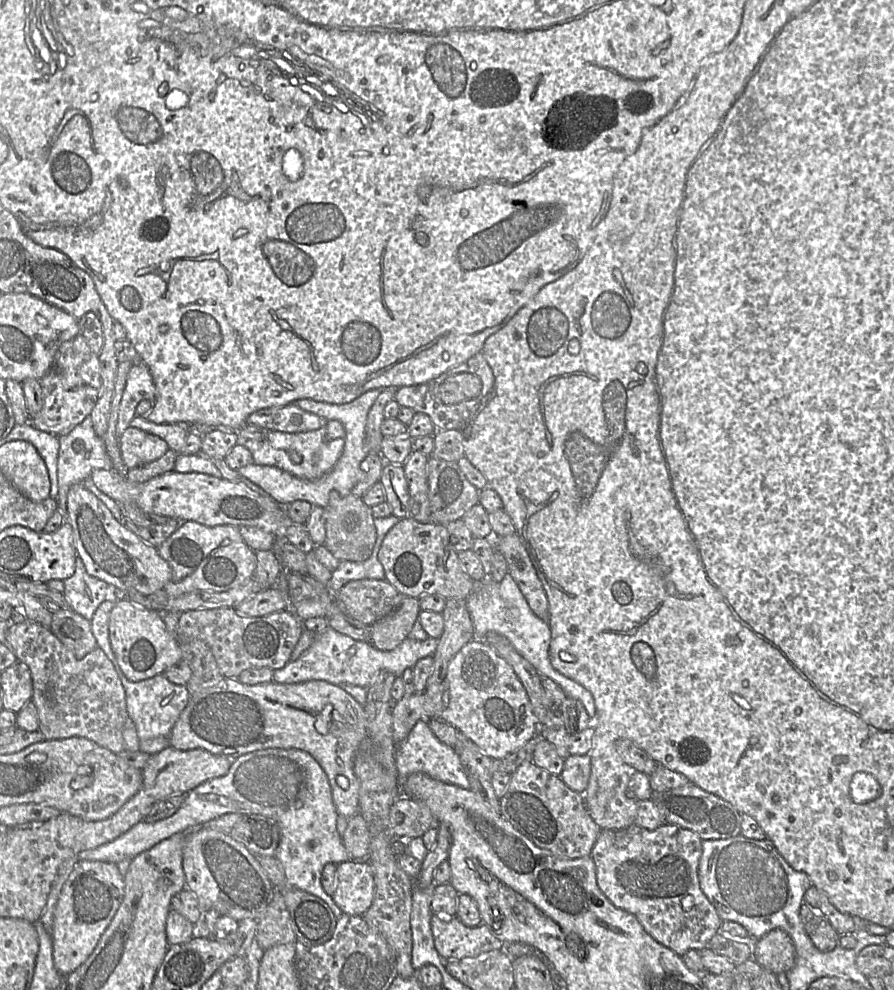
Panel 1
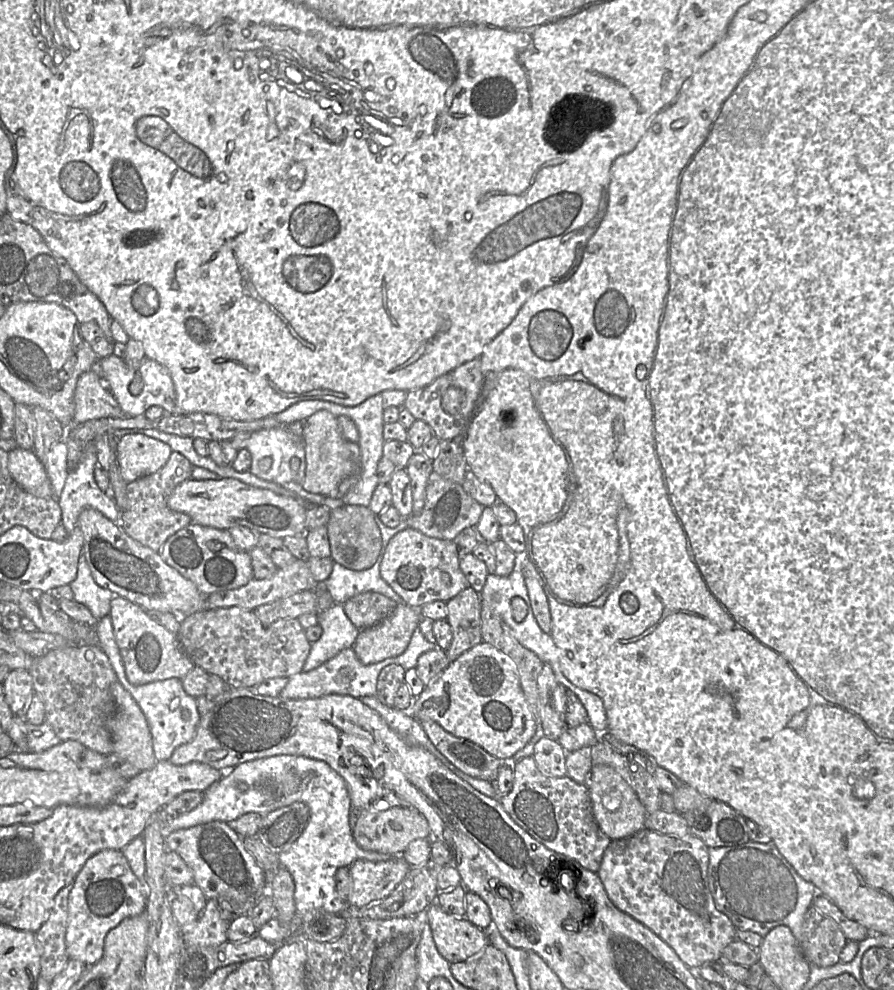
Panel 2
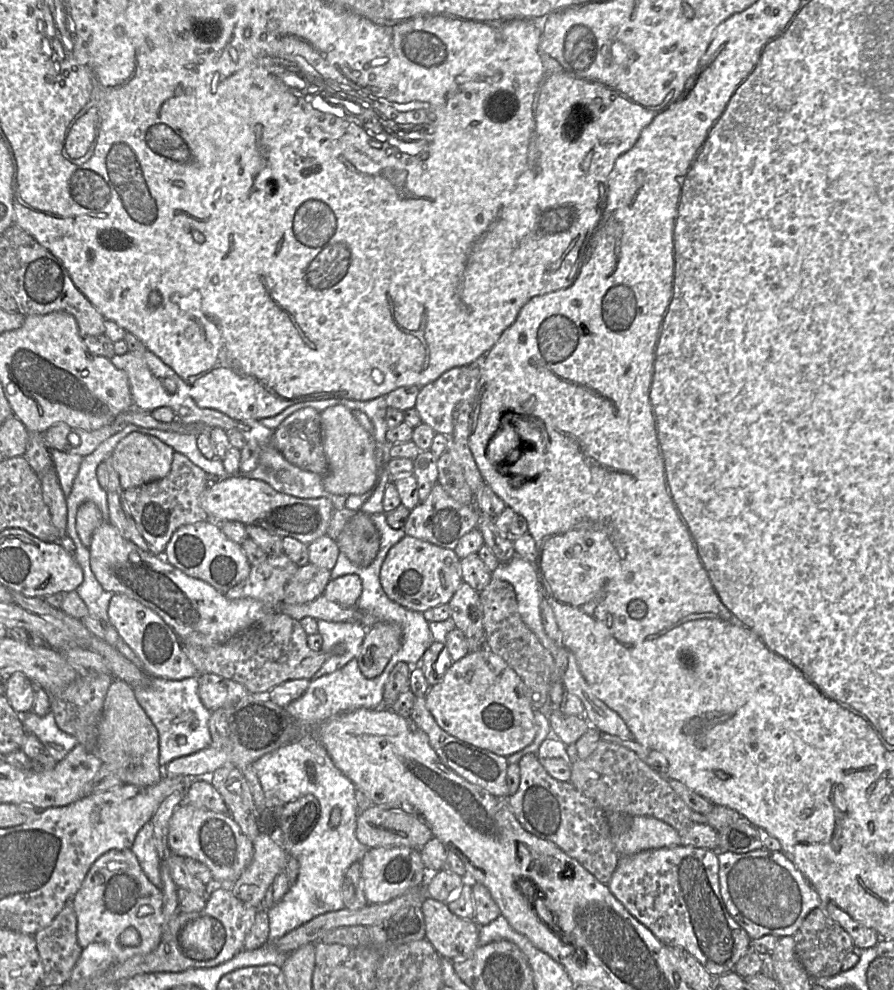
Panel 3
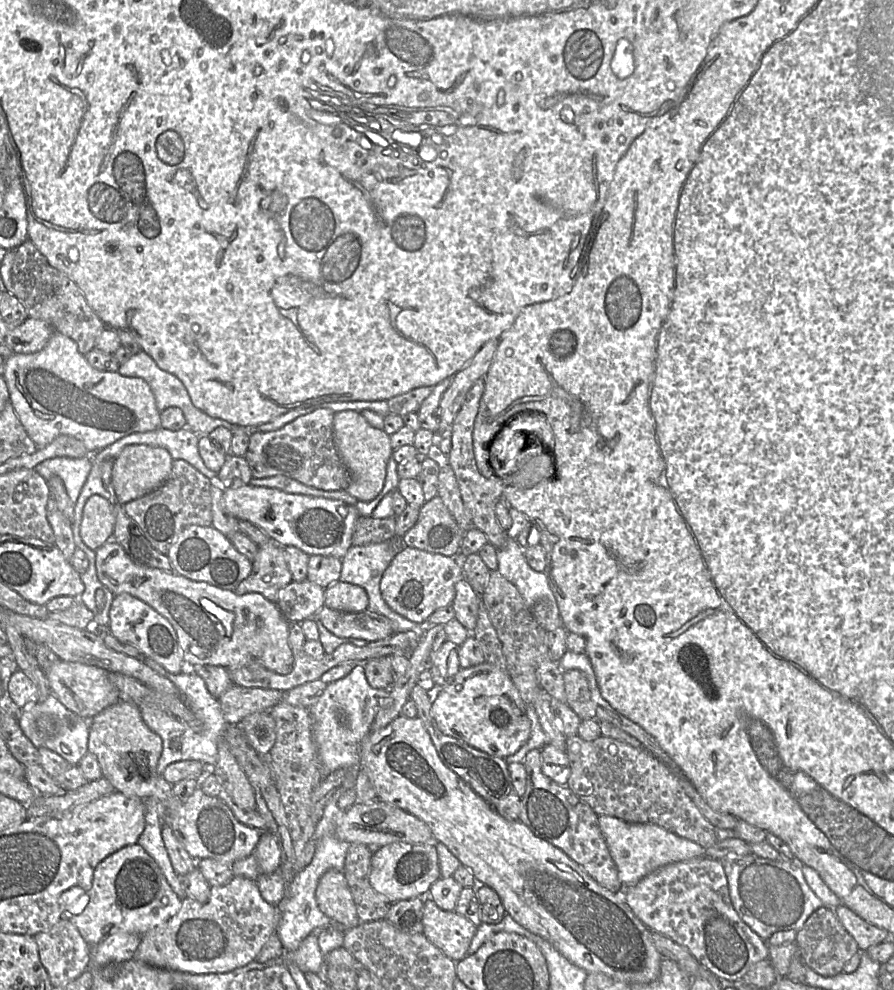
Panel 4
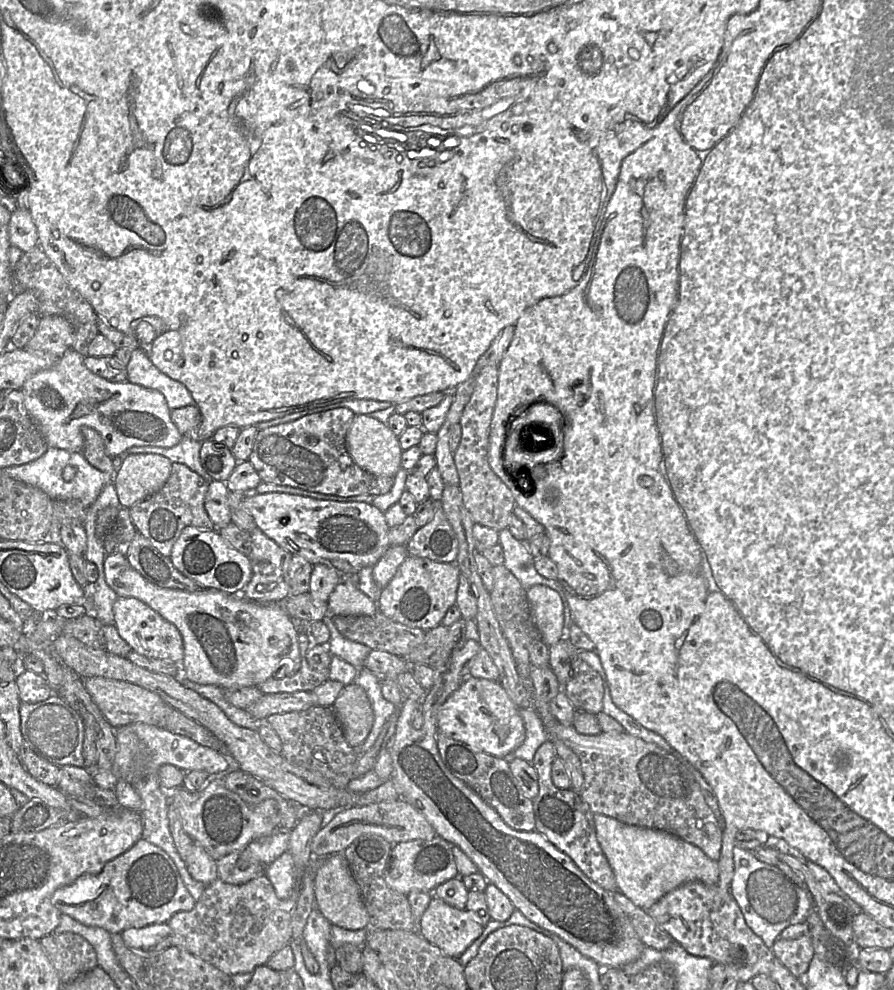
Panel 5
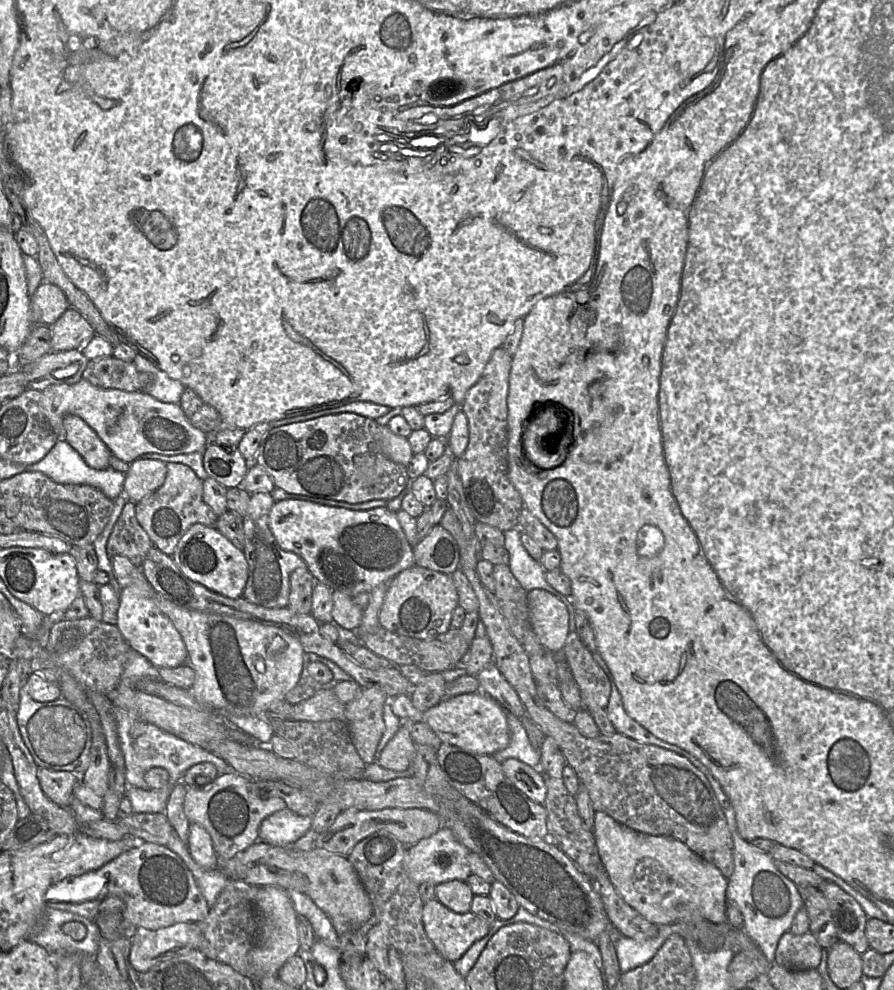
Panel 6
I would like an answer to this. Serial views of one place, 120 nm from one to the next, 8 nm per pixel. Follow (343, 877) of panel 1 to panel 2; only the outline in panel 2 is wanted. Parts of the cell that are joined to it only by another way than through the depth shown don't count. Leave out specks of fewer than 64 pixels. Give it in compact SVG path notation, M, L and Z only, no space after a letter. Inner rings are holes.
M401 855L379 862L363 859L354 861L349 866L352 887L347 904L361 908L383 900L411 868Z

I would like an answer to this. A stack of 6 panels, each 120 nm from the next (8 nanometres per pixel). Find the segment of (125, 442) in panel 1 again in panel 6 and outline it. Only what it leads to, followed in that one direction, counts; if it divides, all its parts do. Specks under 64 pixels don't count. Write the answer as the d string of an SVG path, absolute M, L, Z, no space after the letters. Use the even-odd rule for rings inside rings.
M146 458L136 459L125 473L123 494L129 501L138 503L159 489L166 475L166 463Z

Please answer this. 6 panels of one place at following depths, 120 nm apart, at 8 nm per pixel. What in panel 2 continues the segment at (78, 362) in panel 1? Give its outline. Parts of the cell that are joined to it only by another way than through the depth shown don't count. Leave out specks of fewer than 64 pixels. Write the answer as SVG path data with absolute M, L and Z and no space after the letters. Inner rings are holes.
M93 371L84 372L79 377L74 402L73 424L80 424L91 419L125 416L102 377Z

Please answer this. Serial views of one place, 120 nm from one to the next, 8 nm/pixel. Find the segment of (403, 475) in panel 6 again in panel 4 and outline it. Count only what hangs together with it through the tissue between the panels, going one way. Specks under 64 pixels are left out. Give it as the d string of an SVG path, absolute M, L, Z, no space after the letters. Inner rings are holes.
M317 408L278 430L251 431L244 458L251 469L252 477L260 479L282 475L321 490L346 490L351 478L335 446L334 413L328 408Z

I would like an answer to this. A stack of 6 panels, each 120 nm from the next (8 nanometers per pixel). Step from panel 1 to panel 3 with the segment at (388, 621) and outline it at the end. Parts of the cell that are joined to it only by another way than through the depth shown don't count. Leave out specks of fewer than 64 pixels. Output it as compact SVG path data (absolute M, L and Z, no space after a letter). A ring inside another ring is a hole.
M376 622L368 628L356 657L364 677L379 676L402 643L402 628L397 622Z

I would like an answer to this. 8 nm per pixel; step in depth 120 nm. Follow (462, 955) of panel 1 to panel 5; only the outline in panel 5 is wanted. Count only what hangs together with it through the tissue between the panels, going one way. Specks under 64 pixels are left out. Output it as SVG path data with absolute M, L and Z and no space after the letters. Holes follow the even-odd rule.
M432 898L421 918L419 933L444 954L458 959L481 936L484 927L468 911Z

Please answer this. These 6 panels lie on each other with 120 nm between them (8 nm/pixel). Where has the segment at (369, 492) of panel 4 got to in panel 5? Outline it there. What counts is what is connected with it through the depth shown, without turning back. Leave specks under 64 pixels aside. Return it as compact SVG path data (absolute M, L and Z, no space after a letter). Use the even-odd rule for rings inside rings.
M356 414L346 434L353 461L368 473L394 477L401 468L402 449L387 423L370 414Z

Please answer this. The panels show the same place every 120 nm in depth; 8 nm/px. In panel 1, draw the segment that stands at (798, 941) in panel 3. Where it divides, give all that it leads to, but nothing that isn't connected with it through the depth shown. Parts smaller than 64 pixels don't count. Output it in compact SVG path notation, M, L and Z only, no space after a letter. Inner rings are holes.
M805 902L800 907L800 918L813 944L822 952L834 950L840 942L840 934L823 914Z

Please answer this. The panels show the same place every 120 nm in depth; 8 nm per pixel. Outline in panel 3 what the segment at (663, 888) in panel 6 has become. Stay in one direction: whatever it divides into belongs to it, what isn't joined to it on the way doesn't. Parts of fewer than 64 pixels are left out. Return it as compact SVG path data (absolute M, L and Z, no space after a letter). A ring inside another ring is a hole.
M634 816L630 828L623 834L614 835L613 841L620 856L682 845L676 829L650 816Z

